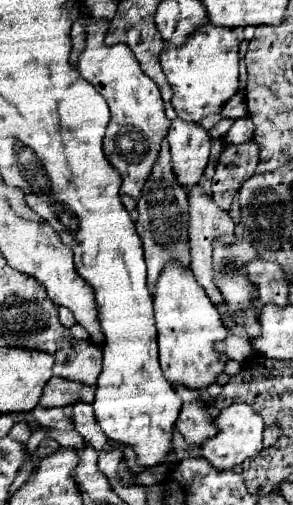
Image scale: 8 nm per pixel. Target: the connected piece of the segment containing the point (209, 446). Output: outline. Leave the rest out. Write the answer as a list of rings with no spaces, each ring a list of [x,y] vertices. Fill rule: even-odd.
[[[230,404],[220,412],[216,418],[218,434],[212,440],[206,440],[202,446],[204,458],[212,462],[216,470],[230,470],[238,464],[242,464],[246,458],[256,456],[262,450],[262,430],[264,430],[264,420],[252,410],[248,404]]]

